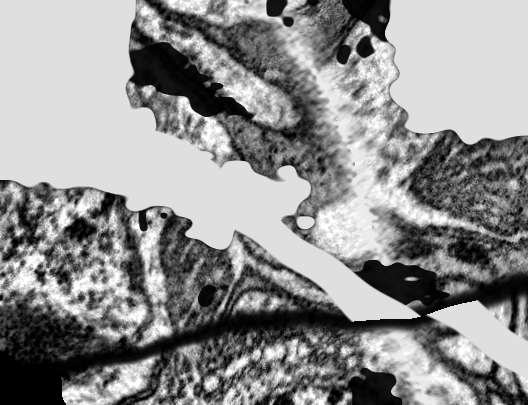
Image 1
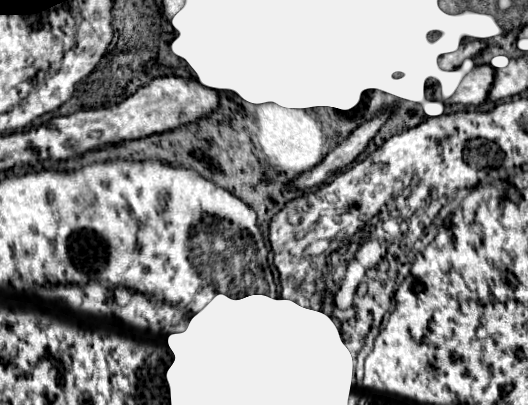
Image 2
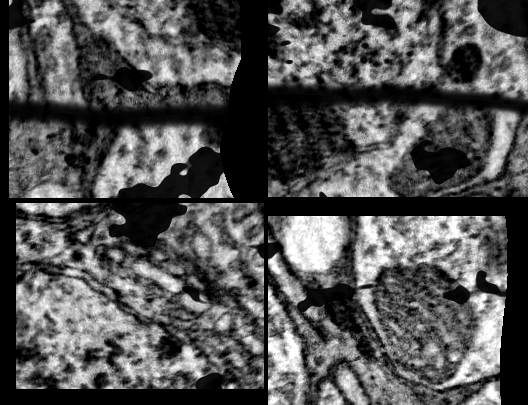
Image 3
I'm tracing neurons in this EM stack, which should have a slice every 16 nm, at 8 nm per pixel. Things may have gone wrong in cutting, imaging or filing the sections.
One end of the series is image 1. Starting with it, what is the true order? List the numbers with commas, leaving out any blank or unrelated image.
1, 3, 2

